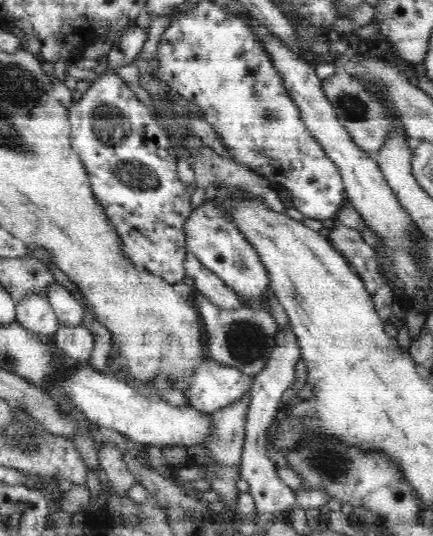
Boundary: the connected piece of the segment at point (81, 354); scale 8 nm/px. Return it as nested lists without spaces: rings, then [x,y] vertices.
[[[59,325],[54,334],[56,347],[62,349],[64,354],[77,360],[79,364],[87,364],[90,360],[90,354],[94,349],[94,337],[92,332],[82,326]]]

